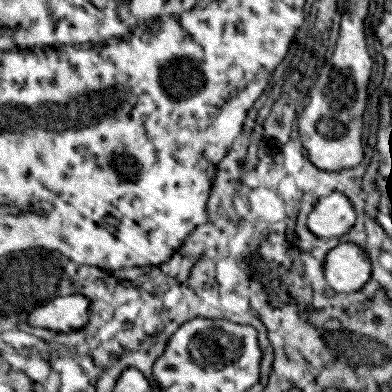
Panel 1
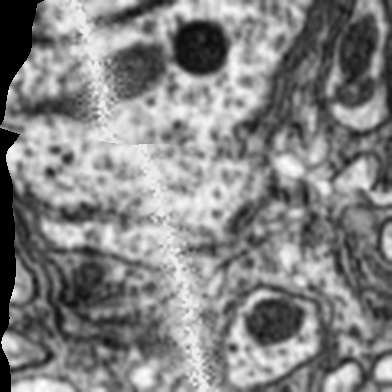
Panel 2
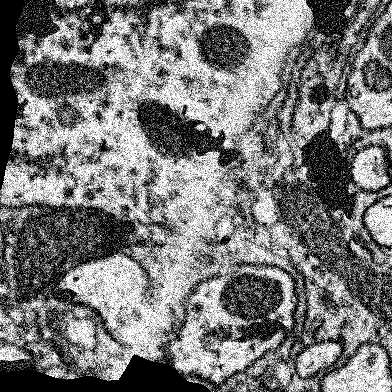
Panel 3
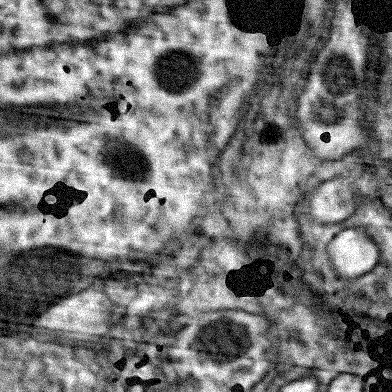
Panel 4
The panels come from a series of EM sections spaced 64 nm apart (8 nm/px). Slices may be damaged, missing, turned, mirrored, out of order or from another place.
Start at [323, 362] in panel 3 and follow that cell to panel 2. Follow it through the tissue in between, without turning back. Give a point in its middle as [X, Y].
[338, 386]

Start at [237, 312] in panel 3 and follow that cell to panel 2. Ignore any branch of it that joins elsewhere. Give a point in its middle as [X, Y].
[273, 332]

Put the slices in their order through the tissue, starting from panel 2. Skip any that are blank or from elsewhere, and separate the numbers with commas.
2, 1, 4, 3

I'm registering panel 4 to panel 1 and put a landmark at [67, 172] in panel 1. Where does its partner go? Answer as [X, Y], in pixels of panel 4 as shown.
[71, 170]

